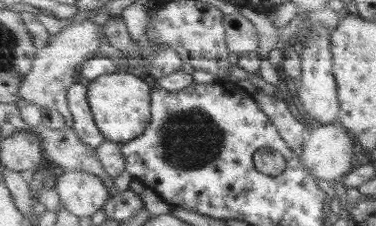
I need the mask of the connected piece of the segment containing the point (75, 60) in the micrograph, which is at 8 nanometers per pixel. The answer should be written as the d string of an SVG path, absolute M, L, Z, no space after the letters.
M87 19L74 22L52 36L49 46L38 49L32 71L24 77L18 88L18 98L21 102L35 104L41 108L56 109L63 114L66 127L75 127L74 117L68 104L68 91L77 80L77 68L85 61L100 59L100 36L105 36L105 26L95 24Z

